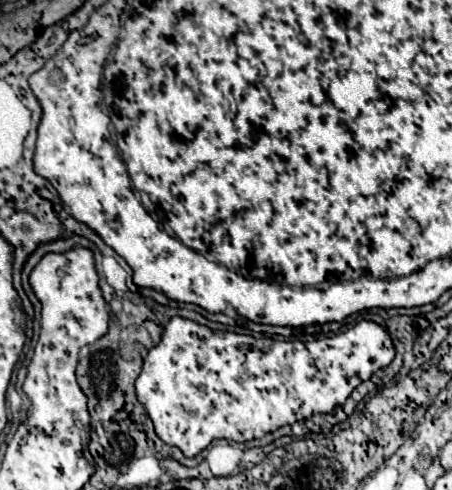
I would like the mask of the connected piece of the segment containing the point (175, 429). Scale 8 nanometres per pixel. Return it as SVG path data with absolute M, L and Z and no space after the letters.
M173 317L165 327L163 327L163 335L161 341L149 349L145 361L143 361L143 369L135 381L135 393L137 393L137 401L145 407L149 419L155 425L155 433L159 439L163 439L167 445L181 449L181 453L185 457L195 457L197 453L201 453L213 439L227 439L227 441L251 441L251 439L261 439L267 433L277 431L283 425L293 425L295 421L303 421L315 413L331 413L335 407L341 407L347 397L351 395L351 391L361 383L367 381L375 371L387 367L395 357L395 347L391 341L389 331L383 325L377 325L373 321L359 321L353 329L342 332L341 335L333 337L319 337L311 341L311 343L301 343L300 340L294 339L287 341L284 339L249 337L249 335L239 335L239 333L229 333L229 331L211 331L209 327L203 327L195 321L183 319L183 317Z

